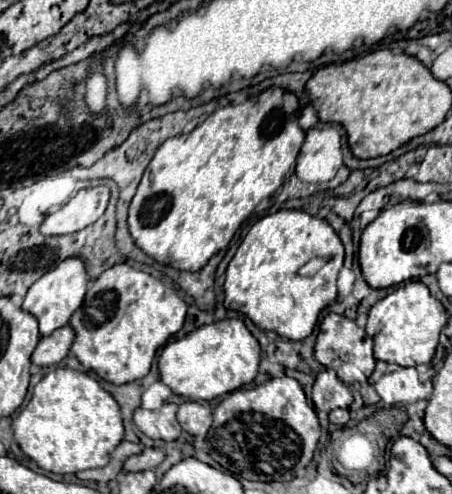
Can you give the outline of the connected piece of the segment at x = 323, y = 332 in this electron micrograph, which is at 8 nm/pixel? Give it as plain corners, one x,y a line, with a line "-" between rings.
328,313
322,317
320,327
318,327
318,335
316,335
316,343
314,343
314,357
326,369
336,371
336,375
346,385
354,383
354,381
366,383
374,371
374,365
376,365
374,355
372,355
372,339
352,319
338,315
338,313

